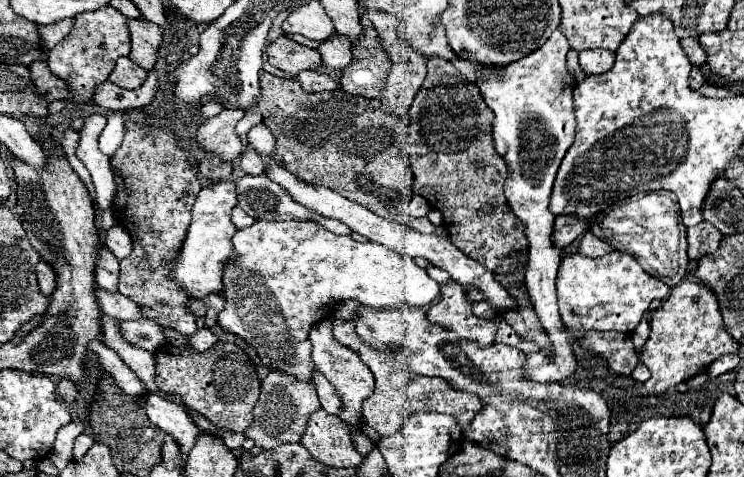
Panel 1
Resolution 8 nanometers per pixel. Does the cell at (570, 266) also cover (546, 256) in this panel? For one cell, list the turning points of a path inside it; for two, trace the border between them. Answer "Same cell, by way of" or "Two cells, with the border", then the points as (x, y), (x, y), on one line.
Two cells, with the border (562, 257), (556, 278), (558, 306), (565, 325), (572, 333), (572, 338), (577, 341)

